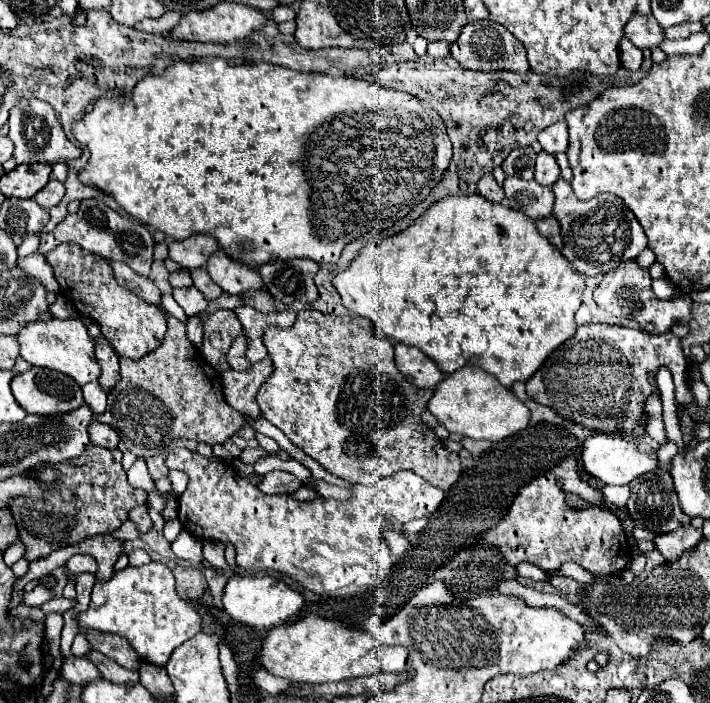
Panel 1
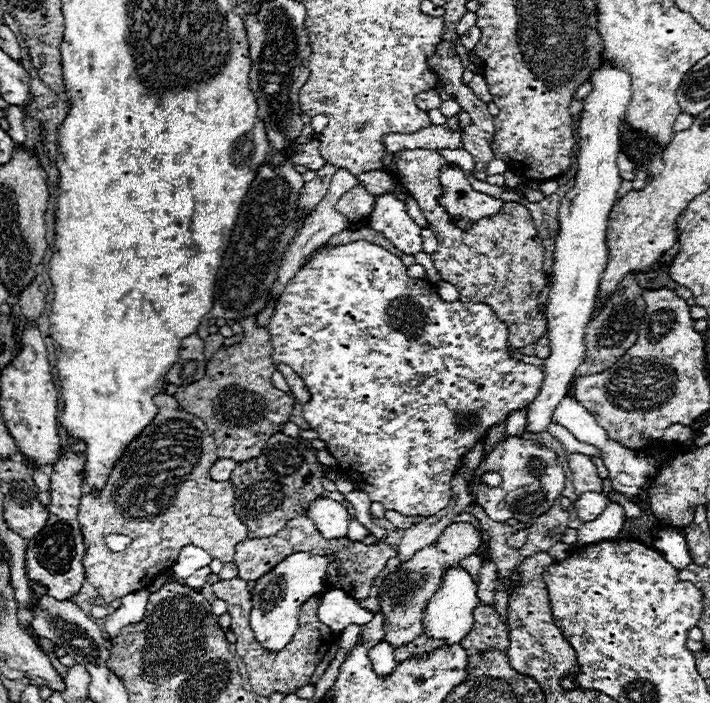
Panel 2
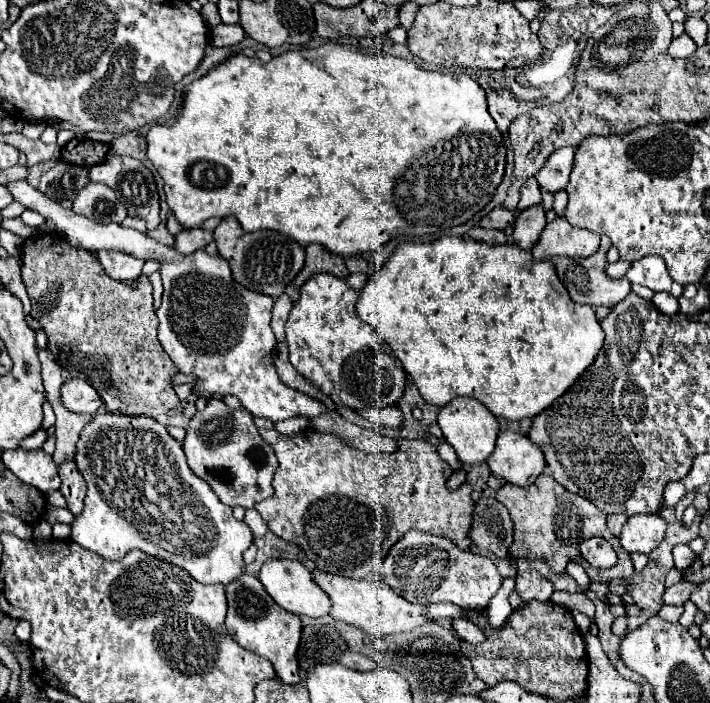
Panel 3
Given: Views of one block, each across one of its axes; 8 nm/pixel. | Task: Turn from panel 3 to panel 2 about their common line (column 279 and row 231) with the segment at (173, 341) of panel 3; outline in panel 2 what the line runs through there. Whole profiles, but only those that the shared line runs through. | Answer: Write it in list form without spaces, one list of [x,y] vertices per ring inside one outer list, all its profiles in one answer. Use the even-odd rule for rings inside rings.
[[[392,192],[374,196],[374,210],[364,220],[372,230],[388,238],[404,254],[422,252],[420,226],[406,214],[406,204],[398,200]]]

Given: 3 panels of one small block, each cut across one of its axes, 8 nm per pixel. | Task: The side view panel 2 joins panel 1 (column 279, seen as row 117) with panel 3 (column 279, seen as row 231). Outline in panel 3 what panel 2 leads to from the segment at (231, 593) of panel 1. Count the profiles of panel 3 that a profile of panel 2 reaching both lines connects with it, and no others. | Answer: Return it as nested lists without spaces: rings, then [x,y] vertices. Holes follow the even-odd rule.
[[[268,560],[262,566],[258,580],[266,588],[266,592],[274,598],[274,602],[292,614],[320,618],[330,612],[330,598],[326,596],[326,592],[318,584],[314,584],[310,570],[296,560]]]

